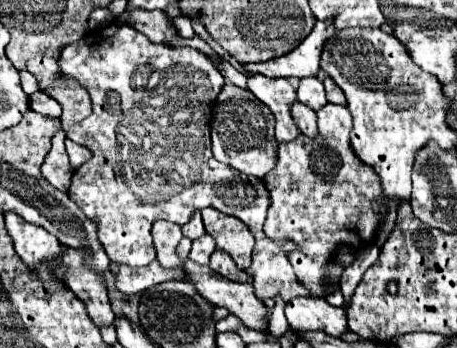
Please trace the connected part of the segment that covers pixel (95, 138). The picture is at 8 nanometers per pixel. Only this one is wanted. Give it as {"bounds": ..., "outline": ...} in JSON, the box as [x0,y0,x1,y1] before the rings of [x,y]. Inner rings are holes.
{"bounds":[60,22,312,302],"outline":[[[112,22],[90,32],[84,40],[68,44],[60,54],[60,70],[64,76],[76,78],[92,98],[92,114],[70,126],[66,132],[70,140],[92,150],[92,160],[74,172],[68,194],[92,222],[98,222],[98,240],[112,262],[120,262],[130,268],[148,266],[154,260],[150,228],[156,220],[172,220],[182,226],[190,220],[194,210],[212,206],[222,214],[242,220],[256,238],[252,264],[246,272],[254,278],[252,284],[258,298],[268,300],[280,296],[288,302],[288,298],[294,296],[312,296],[310,290],[298,282],[290,266],[290,250],[264,236],[262,226],[270,208],[270,192],[266,190],[266,184],[260,178],[250,178],[226,164],[220,164],[212,156],[210,114],[212,104],[224,86],[224,76],[202,52],[188,48],[186,56],[184,48],[154,44],[130,24]]]}

